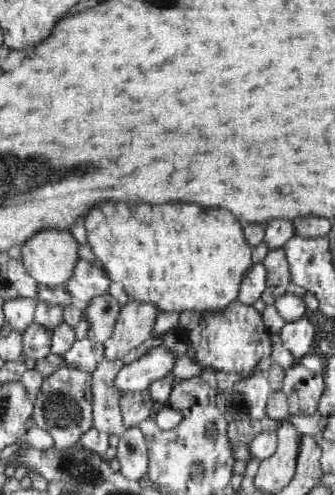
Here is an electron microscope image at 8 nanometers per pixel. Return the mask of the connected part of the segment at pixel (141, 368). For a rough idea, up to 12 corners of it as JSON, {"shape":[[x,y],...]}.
{"shape":[[156,346],[114,377],[124,392],[149,389],[172,371],[175,355]]}

